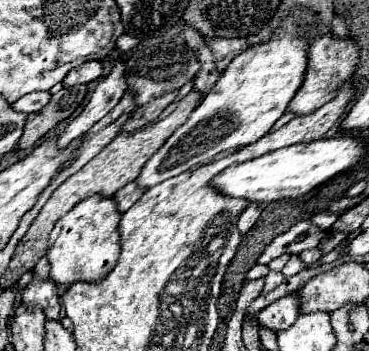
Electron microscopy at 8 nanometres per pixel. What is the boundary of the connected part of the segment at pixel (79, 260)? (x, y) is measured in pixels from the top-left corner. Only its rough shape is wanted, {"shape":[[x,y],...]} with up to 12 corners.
{"shape":[[94,194],[50,232],[50,278],[104,278],[122,214]]}

